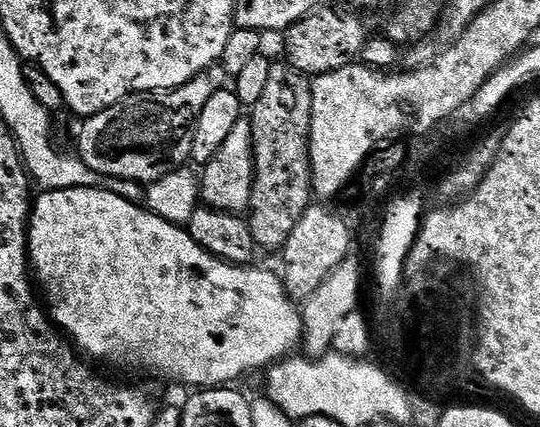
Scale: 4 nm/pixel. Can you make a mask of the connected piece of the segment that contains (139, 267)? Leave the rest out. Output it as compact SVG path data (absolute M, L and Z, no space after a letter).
M68 187L65 191L45 191L38 199L36 196L29 225L29 258L36 282L40 290L41 287L45 290L46 297L57 306L58 313L65 315L64 330L72 336L76 346L86 356L109 359L122 351L137 367L150 367L169 379L182 379L183 382L190 383L193 389L213 389L218 385L232 384L232 379L239 378L244 371L253 371L256 367L268 368L296 352L293 351L296 347L298 350L303 339L303 315L298 304L285 290L280 274L272 275L271 272L257 267L258 265L234 265L226 263L224 259L216 259L190 237L188 230L162 219L144 206L136 207L131 200L124 199L121 195L112 195L109 191L101 190L92 187Z

